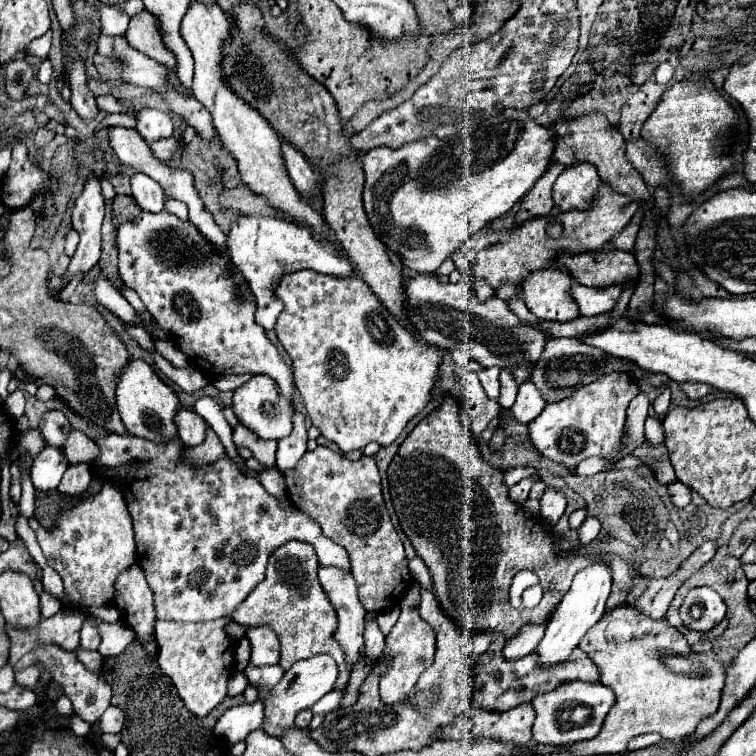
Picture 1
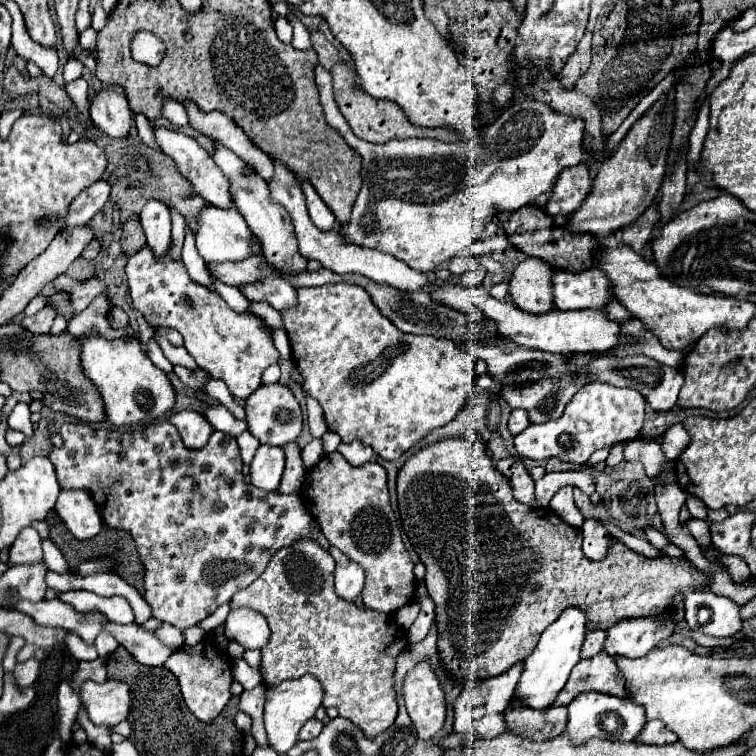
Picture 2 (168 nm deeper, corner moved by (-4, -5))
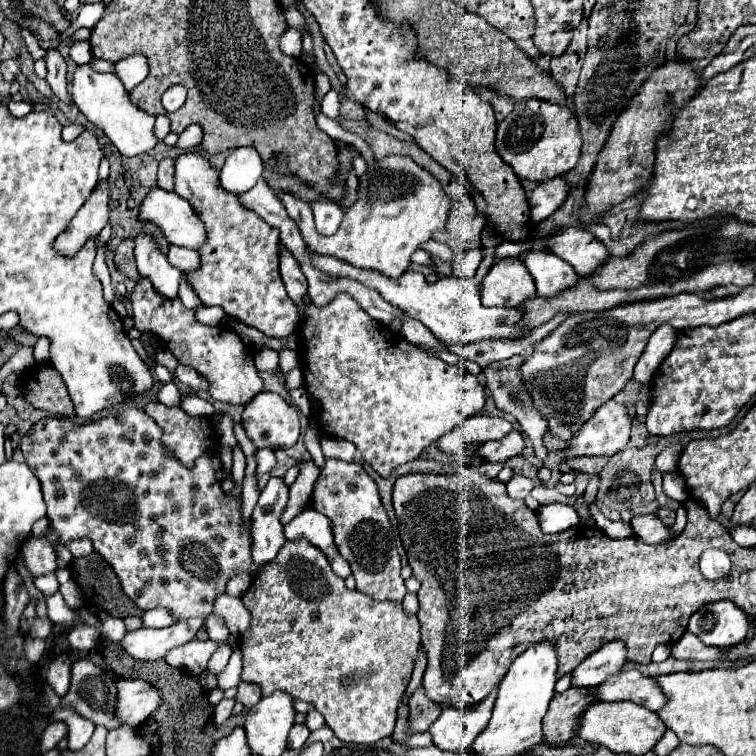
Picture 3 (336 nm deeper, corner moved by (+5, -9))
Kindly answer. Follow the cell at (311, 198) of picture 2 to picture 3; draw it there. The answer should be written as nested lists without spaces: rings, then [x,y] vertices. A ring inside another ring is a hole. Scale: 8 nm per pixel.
[[[321,200],[321,202],[313,202],[311,208],[313,208],[315,226],[317,226],[319,234],[331,236],[331,234],[335,234],[339,230],[341,220],[343,220],[343,210],[335,202]]]

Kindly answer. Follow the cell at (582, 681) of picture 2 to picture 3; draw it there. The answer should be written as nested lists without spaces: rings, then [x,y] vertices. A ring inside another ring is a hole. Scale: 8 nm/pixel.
[[[627,670],[627,672],[613,674],[601,686],[593,690],[599,700],[605,700],[605,702],[631,700],[635,704],[651,708],[653,712],[659,712],[667,700],[657,680],[643,676],[639,670]]]

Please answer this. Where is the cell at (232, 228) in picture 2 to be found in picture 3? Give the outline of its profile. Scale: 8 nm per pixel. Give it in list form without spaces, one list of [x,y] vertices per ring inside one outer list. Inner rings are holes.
[[[153,186],[139,208],[139,220],[155,224],[167,242],[199,250],[205,240],[205,228],[199,216],[175,192]]]

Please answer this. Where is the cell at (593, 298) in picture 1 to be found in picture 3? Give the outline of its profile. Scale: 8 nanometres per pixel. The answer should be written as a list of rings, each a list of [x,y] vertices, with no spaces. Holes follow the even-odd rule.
[[[527,250],[523,262],[535,280],[539,296],[551,298],[575,286],[579,280],[573,266],[565,260],[559,260],[549,250]]]

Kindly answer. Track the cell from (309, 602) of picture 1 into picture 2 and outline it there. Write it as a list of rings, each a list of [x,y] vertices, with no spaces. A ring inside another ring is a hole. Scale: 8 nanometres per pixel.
[[[300,540],[290,548],[278,550],[262,576],[250,584],[250,588],[240,590],[234,600],[230,600],[232,608],[256,608],[260,612],[270,630],[270,642],[262,648],[262,678],[266,686],[276,686],[284,680],[300,678],[302,674],[316,676],[324,686],[324,706],[336,706],[342,718],[352,720],[358,728],[364,730],[366,736],[376,736],[392,726],[398,704],[392,682],[396,656],[406,648],[406,632],[398,628],[390,616],[370,610],[362,612],[356,604],[348,604],[342,598],[334,596],[334,560],[322,550],[318,544],[310,540]]]

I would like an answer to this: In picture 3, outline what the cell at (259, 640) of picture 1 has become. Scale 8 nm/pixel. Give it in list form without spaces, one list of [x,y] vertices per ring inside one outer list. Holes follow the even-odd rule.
[[[223,592],[221,596],[215,598],[215,612],[225,618],[231,634],[241,636],[249,628],[251,616],[249,616],[247,608],[243,606],[241,598],[235,598],[235,596],[229,596],[227,592]]]

